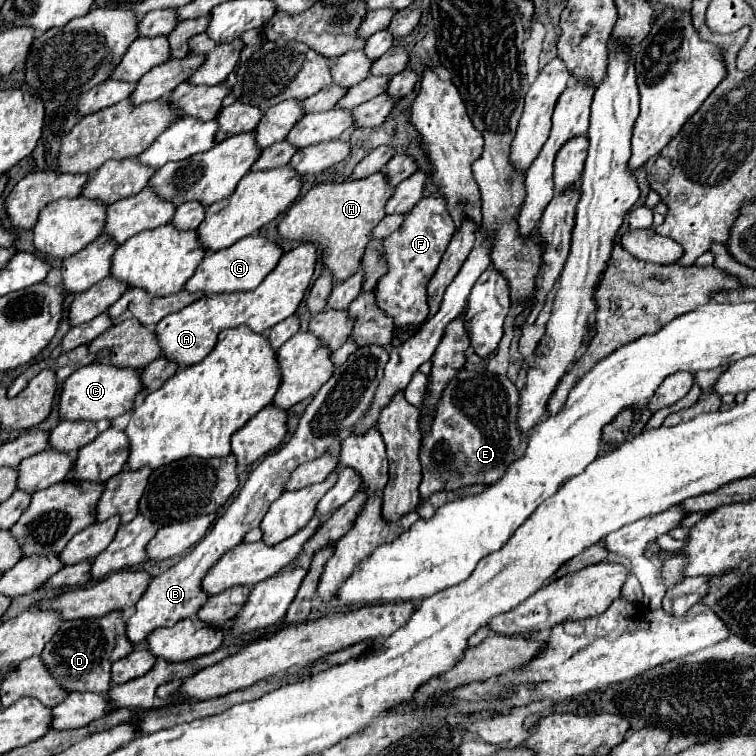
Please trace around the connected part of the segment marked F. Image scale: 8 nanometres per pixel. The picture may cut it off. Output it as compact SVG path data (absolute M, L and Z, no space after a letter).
M430 195L424 197L420 203L416 203L414 209L406 213L402 227L384 239L384 257L386 257L388 273L384 273L378 279L374 295L376 295L378 309L394 319L396 329L418 327L426 321L430 313L426 287L434 271L438 269L438 263L454 231L456 225L448 213L446 199Z

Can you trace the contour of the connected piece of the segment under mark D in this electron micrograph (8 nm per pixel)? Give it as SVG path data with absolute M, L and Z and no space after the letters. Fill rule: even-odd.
M108 613L104 617L92 619L74 619L66 621L58 635L42 651L42 659L58 683L66 691L94 691L106 693L112 683L110 667L114 661L130 655L136 649L134 643L126 639L126 621L122 613Z

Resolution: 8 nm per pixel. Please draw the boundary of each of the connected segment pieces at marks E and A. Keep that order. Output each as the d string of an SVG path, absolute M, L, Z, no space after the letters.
M462 369L442 393L442 399L432 421L432 429L422 439L422 483L420 499L428 499L438 491L456 491L474 483L496 483L514 459L520 457L524 449L524 433L518 427L518 399L520 391L516 385L502 375L486 369Z
M310 243L300 245L284 253L278 265L266 275L266 279L256 289L202 297L198 299L198 303L192 303L190 307L184 307L182 311L168 315L154 327L158 345L162 347L162 357L188 367L200 363L200 359L204 359L210 353L222 329L246 325L254 333L266 333L270 327L284 321L296 311L314 275L314 263L316 263L316 247Z

